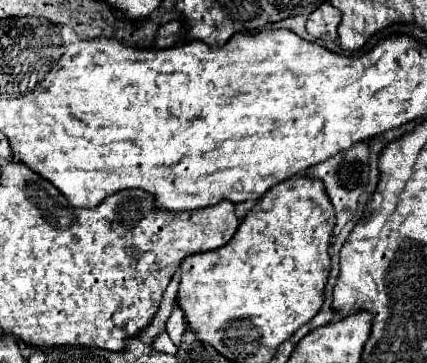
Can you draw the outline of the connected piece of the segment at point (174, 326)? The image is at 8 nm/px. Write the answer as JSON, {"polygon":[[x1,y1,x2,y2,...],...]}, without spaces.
{"polygon":[[174,307,172,315,170,315,170,319,168,319,168,327,166,327,166,331,168,331,168,335,170,335,170,339,172,339,172,343,174,343,176,347,180,347,180,343,182,343,184,329,186,329,184,315,182,315,180,307]]}

